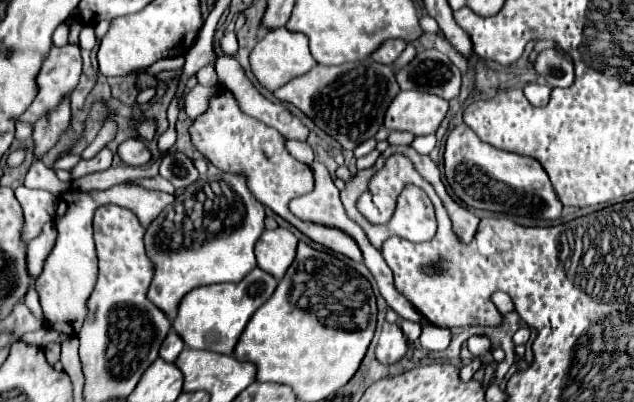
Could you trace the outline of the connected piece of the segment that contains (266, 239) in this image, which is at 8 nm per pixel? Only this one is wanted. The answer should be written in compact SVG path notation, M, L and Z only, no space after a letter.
M281 227L265 231L255 243L257 267L279 281L285 275L287 267L293 263L295 249L297 249L297 237L291 231Z

